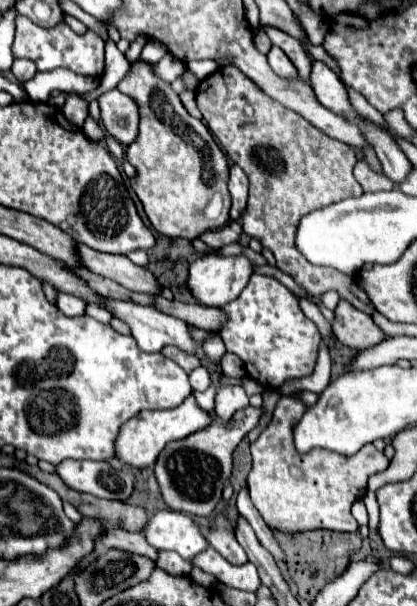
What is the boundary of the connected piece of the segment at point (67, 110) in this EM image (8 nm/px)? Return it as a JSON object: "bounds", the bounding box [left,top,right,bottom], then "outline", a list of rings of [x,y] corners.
{"bounds":[62,92,88,126],"outline":[[[68,92],[68,94],[66,94],[66,102],[64,102],[64,106],[62,106],[62,112],[64,112],[64,116],[66,116],[72,124],[76,122],[76,126],[82,126],[84,120],[86,120],[86,116],[88,116],[88,102],[84,100],[82,94],[78,94],[78,92]]]}

